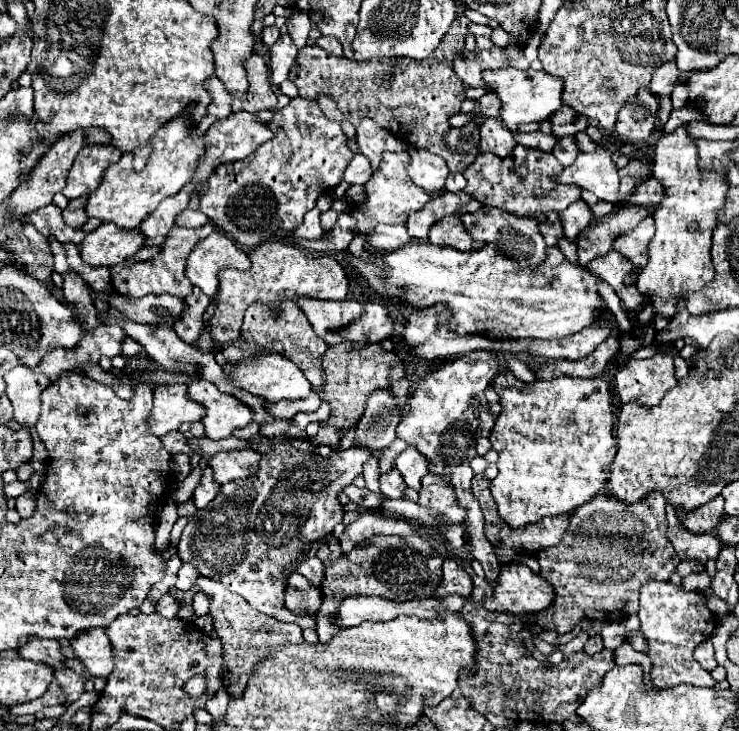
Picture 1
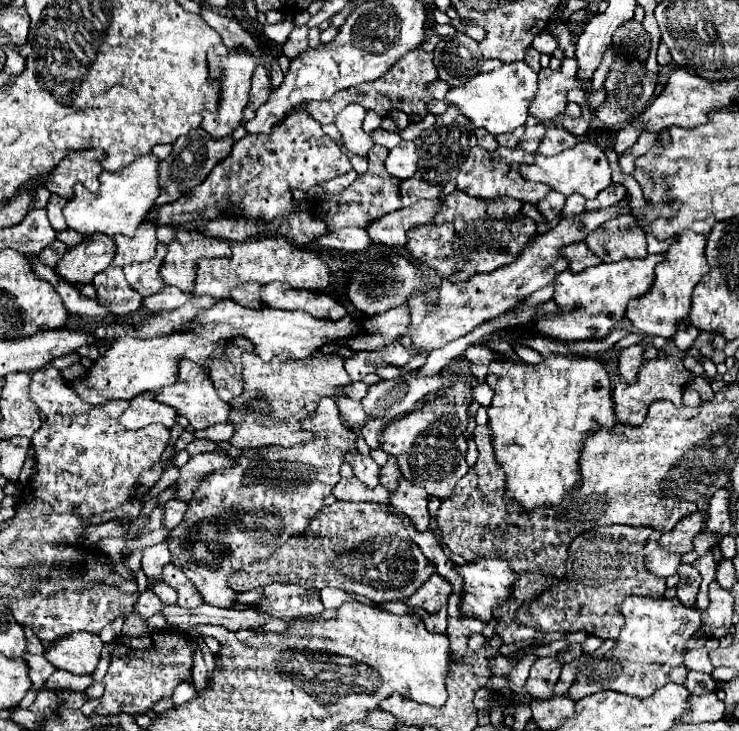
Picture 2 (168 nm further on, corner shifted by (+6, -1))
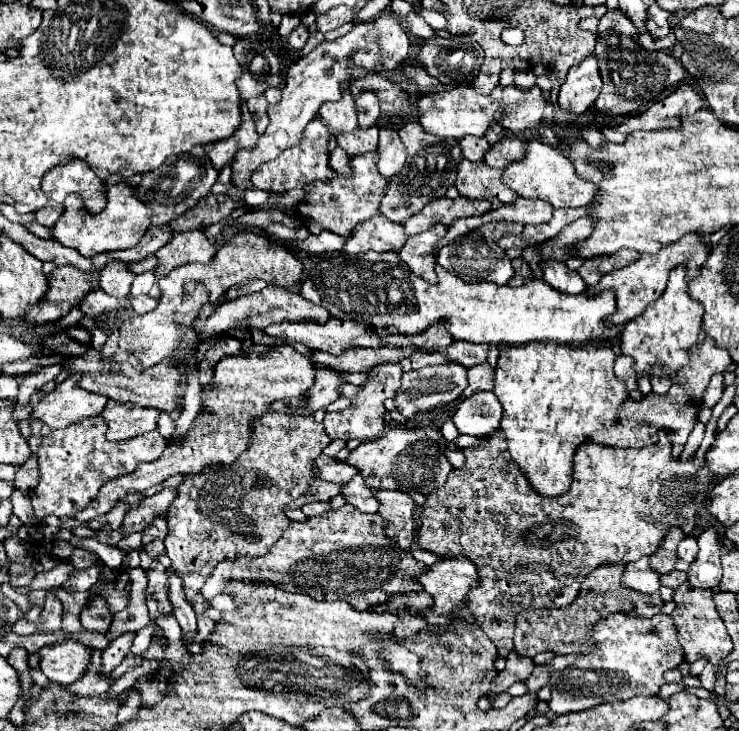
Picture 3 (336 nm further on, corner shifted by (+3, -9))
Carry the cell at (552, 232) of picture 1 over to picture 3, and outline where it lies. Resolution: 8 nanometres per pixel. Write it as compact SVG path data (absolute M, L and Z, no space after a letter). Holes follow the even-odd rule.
M500 221L500 223L486 223L466 235L460 235L458 239L454 239L452 243L448 243L446 247L442 247L442 251L438 253L438 265L442 265L446 271L450 271L452 275L456 275L458 279L466 281L466 283L482 283L482 281L492 281L498 285L506 285L512 277L514 277L514 269L512 269L512 261L506 257L506 251L502 247L498 247L498 239L504 235L504 227L508 223Z

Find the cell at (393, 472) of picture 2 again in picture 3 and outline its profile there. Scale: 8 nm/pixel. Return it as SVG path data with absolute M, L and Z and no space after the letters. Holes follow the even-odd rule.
M354 475L354 479L350 479L346 485L342 485L340 495L346 499L348 505L356 507L362 513L376 513L376 509L378 509L374 491L370 491L366 487L366 483L362 483L360 475Z

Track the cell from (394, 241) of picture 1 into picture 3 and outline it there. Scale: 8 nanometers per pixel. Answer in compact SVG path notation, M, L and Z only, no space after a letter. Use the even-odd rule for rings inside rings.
M320 231L318 235L308 235L304 241L294 241L294 243L304 253L324 253L324 251L340 251L346 239L330 231Z

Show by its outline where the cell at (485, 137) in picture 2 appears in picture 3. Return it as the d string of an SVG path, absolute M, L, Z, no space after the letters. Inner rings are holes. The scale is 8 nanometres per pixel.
M462 137L460 139L460 149L464 159L472 161L472 163L480 163L482 155L486 153L486 147L490 147L490 143L486 143L484 137Z

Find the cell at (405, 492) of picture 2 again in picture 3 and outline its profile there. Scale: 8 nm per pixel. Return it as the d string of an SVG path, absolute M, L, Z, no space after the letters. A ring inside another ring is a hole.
M376 491L378 515L384 519L386 537L400 549L410 551L414 543L416 503L402 491Z

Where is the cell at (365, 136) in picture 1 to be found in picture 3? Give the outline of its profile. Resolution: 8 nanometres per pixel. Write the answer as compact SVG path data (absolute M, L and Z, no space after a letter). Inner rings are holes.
M342 83L342 97L338 101L328 101L322 103L322 107L318 109L320 119L332 129L332 131L356 131L358 129L358 119L356 119L356 107L354 107L354 97L350 93L350 83Z

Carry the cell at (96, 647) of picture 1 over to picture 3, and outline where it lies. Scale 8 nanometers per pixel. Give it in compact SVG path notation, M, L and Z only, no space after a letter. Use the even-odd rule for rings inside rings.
M66 639L42 647L38 651L38 657L40 657L40 671L50 681L72 685L84 675L90 663L90 647L82 645L80 641Z

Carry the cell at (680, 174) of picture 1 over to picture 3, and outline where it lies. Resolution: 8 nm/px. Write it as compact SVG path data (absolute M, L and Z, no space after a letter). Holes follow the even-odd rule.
M676 267L670 273L670 281L666 291L646 307L642 315L634 321L628 321L622 335L620 335L620 353L634 359L634 371L638 375L652 377L652 367L656 363L662 365L662 375L672 379L678 369L688 363L688 353L698 341L698 333L702 327L702 305L694 303L688 295L688 281L686 281L686 267Z

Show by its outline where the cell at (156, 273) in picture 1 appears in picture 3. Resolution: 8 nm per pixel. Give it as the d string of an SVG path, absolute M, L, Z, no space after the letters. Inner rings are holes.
M142 273L142 275L134 277L134 283L130 285L130 295L132 297L146 295L152 285L154 285L154 273Z

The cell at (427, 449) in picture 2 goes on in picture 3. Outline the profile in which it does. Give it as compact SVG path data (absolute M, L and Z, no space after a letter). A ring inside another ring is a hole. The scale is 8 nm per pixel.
M390 429L380 439L360 443L354 451L350 451L346 463L358 469L370 489L408 489L428 495L434 487L442 487L442 483L446 483L446 475L452 469L444 451L446 441L438 429Z

